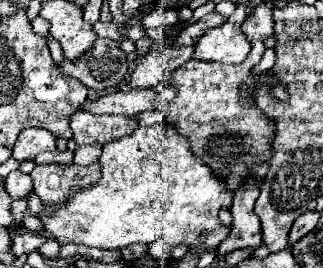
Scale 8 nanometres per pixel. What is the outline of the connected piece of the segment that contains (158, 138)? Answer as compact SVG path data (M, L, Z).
M166 124L154 126L138 126L132 134L116 138L102 148L102 176L96 184L88 188L74 190L64 202L48 206L44 204L42 212L38 214L44 230L60 240L60 244L84 244L96 248L124 248L134 242L152 244L156 240L164 240L170 246L186 244L192 246L194 240L200 236L202 230L208 232L204 242L206 250L218 248L218 244L228 236L230 228L222 226L218 220L218 210L232 204L232 192L228 192L218 176L212 174L200 160L196 160L188 148L186 138L182 138L174 128Z

